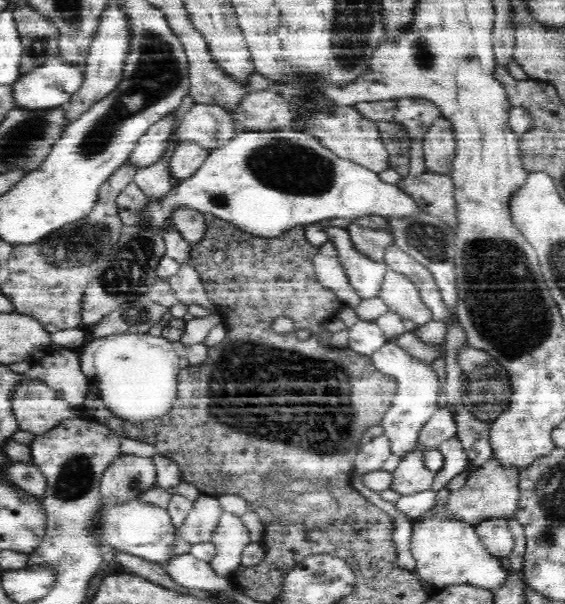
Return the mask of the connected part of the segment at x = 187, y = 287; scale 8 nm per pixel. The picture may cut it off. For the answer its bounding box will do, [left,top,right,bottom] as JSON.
[168,263,216,316]

